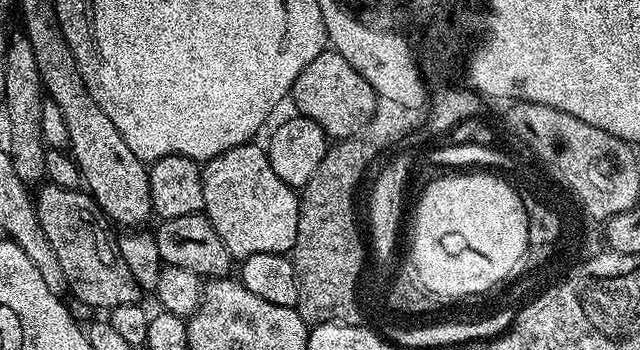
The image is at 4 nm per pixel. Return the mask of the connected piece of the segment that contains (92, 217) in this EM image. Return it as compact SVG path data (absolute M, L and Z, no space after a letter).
M51 183L41 184L38 192L40 194L36 193L34 197L38 221L51 247L54 247L55 254L58 255L59 265L69 281L70 293L97 311L109 311L120 304L137 304L141 300L139 297L142 296L142 290L134 275L130 275L130 267L126 267L126 263L120 258L114 237L112 241L113 230L104 213L96 206L96 200L80 189L67 189Z

